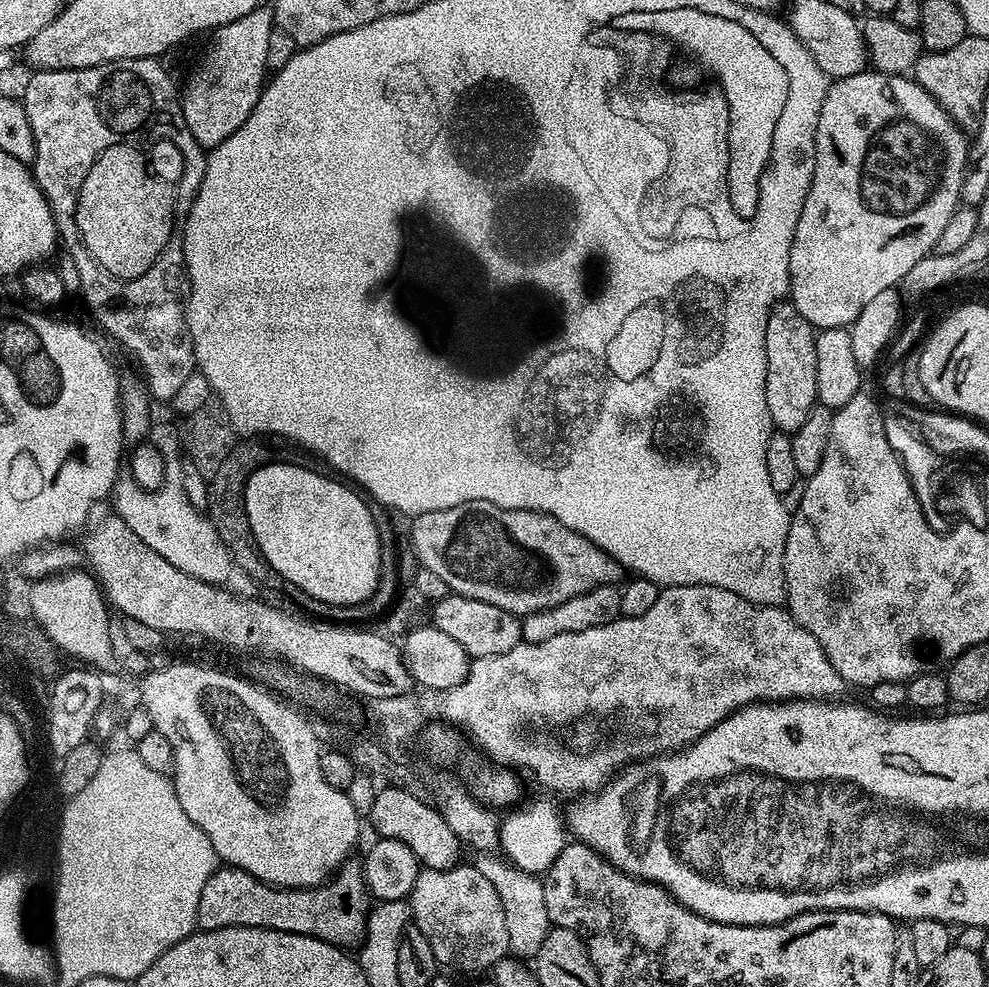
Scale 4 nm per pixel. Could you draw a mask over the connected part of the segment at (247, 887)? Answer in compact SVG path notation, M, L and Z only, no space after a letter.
M349 862L338 875L318 888L274 888L263 884L249 872L231 866L217 867L216 873L202 886L196 923L205 932L234 926L269 928L313 936L345 950L359 945L368 930L370 893L364 885L361 865Z

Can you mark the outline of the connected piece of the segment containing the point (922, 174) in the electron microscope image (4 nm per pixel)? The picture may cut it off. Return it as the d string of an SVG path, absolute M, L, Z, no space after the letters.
M865 70L850 78L832 80L828 86L826 102L822 102L822 114L818 114L818 130L816 131L816 161L814 162L814 178L810 182L810 190L806 194L806 202L802 206L802 214L798 218L798 230L794 230L794 242L790 246L790 282L788 291L790 302L810 322L813 328L848 328L862 314L862 306L870 302L870 298L882 294L882 290L896 288L910 274L917 262L922 262L935 249L938 238L942 238L942 230L946 230L946 222L961 207L960 191L962 178L968 161L970 140L965 129L950 118L950 114L938 103L923 86L908 76L887 76L875 70Z

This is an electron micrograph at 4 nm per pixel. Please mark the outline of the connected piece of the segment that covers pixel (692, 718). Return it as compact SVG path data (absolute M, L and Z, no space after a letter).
M670 586L669 588L661 587L658 594L658 602L654 602L654 606L650 610L646 610L646 614L642 614L638 618L630 618L629 616L621 616L619 620L610 622L606 626L594 626L590 630L582 630L581 632L571 632L570 634L558 634L554 638L549 638L547 642L538 642L537 644L520 643L514 646L514 650L506 650L506 654L490 654L486 658L475 658L469 666L469 673L466 674L460 685L454 686L452 689L445 691L439 698L440 712L445 721L451 727L460 730L465 728L472 735L472 740L489 756L491 763L496 766L503 766L509 770L519 770L521 773L532 772L532 776L544 788L549 788L552 792L561 792L564 796L575 797L577 794L588 794L593 790L599 790L613 779L614 774L619 773L631 760L647 761L649 758L655 758L665 754L671 754L681 751L701 740L702 737L709 732L714 726L718 726L720 722L729 716L731 712L738 708L745 708L747 704L759 704L761 702L787 702L790 700L827 700L835 701L843 692L846 691L846 685L843 678L834 670L834 666L830 666L830 662L826 658L826 654L822 650L822 646L818 646L818 638L814 638L814 634L810 634L810 630L806 630L788 611L787 607L779 608L762 608L758 604L751 604L746 598L738 598L738 594L730 594L730 590L722 590L718 586Z

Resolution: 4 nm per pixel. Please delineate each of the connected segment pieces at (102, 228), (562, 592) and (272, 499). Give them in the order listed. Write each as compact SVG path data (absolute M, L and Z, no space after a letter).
M125 142L108 147L95 160L90 173L86 174L86 179L82 182L82 190L79 191L76 225L80 238L93 260L108 275L119 280L133 280L144 276L167 246L169 238L174 235L175 198L177 183L184 169L184 159L175 145L154 142L151 151L152 165L144 167L144 156L133 143Z
M475 500L446 510L424 512L411 524L412 548L420 559L419 567L434 570L434 574L446 582L449 593L490 602L490 606L510 610L510 614L521 618L570 602L570 598L578 598L578 594L586 594L603 584L615 585L622 575L620 563L610 558L610 554L594 546L594 542L582 534L562 526L562 522L547 512L510 510L494 506L494 502Z
M281 462L276 468L264 468L264 472L256 472L256 476L252 476L252 484L248 484L248 516L252 516L252 528L256 528L256 537L264 547L264 552L268 552L268 560L272 560L272 564L276 564L276 568L280 568L288 580L296 580L296 584L300 584L310 598L327 604L360 604L372 597L376 585L380 583L380 539L368 509L368 500L355 487L339 482L344 483L336 478L320 480L320 476L308 476L308 472L300 472L300 468L295 468L290 462Z

